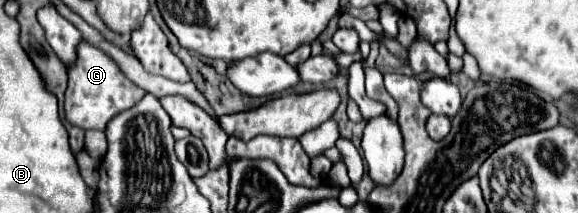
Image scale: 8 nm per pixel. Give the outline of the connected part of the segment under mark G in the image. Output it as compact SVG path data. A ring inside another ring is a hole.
M87 41L77 45L77 59L69 65L69 87L65 91L65 117L69 123L81 129L101 129L105 131L107 123L117 115L127 111L133 103L141 101L145 91L129 81L119 65L99 47L93 47Z

